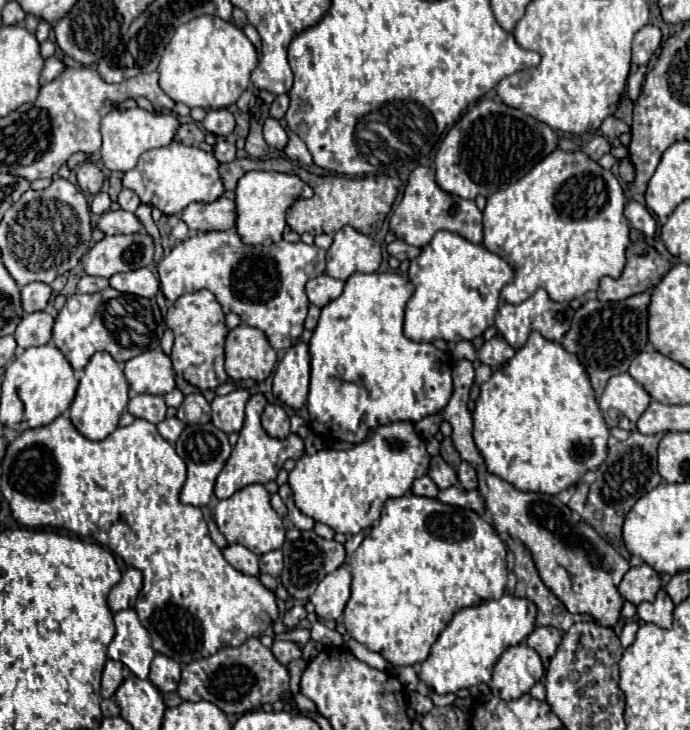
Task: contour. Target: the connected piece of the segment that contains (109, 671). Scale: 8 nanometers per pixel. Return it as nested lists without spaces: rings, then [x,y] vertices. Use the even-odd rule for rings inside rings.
[[[107,660],[101,678],[101,696],[103,698],[111,698],[115,694],[115,686],[120,686],[124,681],[123,667],[121,662]]]

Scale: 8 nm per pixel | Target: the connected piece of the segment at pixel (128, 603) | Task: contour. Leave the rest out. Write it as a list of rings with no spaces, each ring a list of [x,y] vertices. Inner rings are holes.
[[[129,568],[121,582],[117,586],[111,588],[109,592],[109,598],[107,598],[107,604],[111,608],[111,612],[119,612],[119,610],[125,610],[125,608],[133,608],[135,606],[135,600],[139,596],[139,590],[143,586],[143,576],[139,570],[135,568]]]

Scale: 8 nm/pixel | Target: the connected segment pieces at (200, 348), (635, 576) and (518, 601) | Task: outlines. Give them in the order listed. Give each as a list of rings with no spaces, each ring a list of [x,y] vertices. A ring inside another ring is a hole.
[[[197,290],[193,294],[185,294],[177,298],[167,310],[167,326],[175,334],[171,360],[177,376],[197,386],[199,390],[207,390],[207,388],[215,390],[219,384],[227,382],[227,372],[223,368],[225,362],[223,346],[227,336],[225,314],[209,290]]]
[[[647,564],[633,566],[619,584],[619,594],[623,600],[633,602],[635,606],[641,602],[653,602],[657,590],[661,588],[661,576]]]
[[[503,594],[499,600],[489,600],[473,608],[459,610],[447,628],[439,634],[431,654],[421,662],[419,682],[437,694],[457,692],[475,684],[489,684],[495,662],[501,654],[515,644],[521,644],[535,628],[537,608],[525,598]]]

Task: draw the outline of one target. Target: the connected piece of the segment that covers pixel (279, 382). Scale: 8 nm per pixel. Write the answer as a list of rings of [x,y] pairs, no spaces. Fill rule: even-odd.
[[[305,342],[291,346],[279,360],[273,378],[273,396],[285,406],[299,410],[307,400],[311,356]]]

